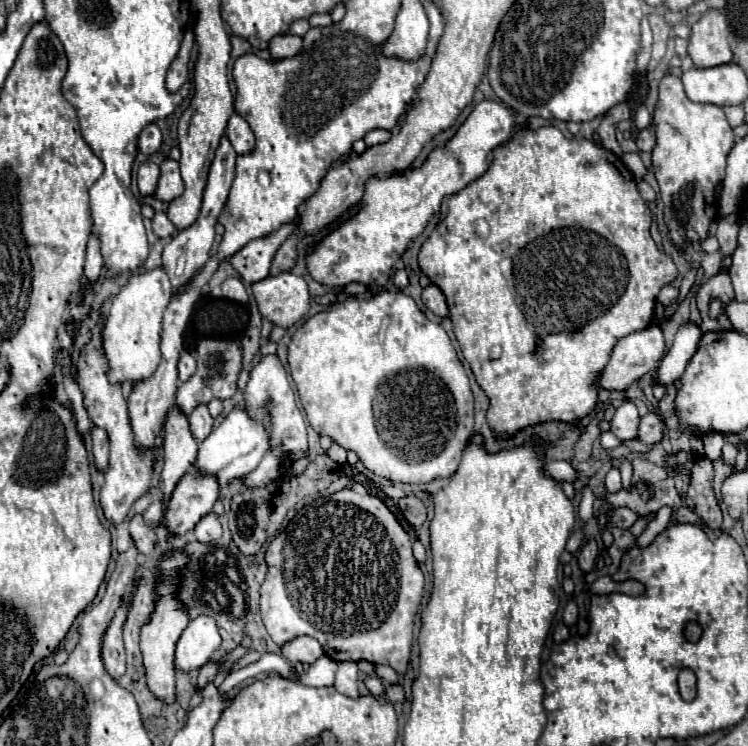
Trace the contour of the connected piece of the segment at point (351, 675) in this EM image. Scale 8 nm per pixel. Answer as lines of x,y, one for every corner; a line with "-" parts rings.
340,662
338,670
336,670
336,680
334,680
334,688
346,696
356,696
358,688
358,668
356,662

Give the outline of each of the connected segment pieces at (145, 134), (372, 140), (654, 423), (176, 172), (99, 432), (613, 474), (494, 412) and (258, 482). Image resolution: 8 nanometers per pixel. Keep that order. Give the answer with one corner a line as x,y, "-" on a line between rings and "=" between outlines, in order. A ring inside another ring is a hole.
148,124
140,136
138,136
138,150
146,156
154,154
158,148
160,148
160,142
162,142
162,134
160,134
160,128
156,124
=
374,130
374,132
366,134
364,142
366,142
366,146
378,146
378,144
388,142
390,138
392,138
392,134
388,130
=
648,412
646,416
640,418
638,424
638,440
644,444
654,444
662,438
662,422
654,412
=
166,158
160,164
160,180
158,180
154,196
158,200
170,202
170,200
174,200
174,198
178,198
182,194
182,188
184,188
184,184
182,184
178,162
172,160
172,158
=
102,428
92,430
92,454
94,454
94,464
98,470
108,468
108,436
=
610,468
606,478
604,478
604,484
606,484
606,490
608,492
620,492
622,490
622,484
620,484
620,470
618,468
=
546,126
538,130
518,130
508,142
492,150
490,168
480,178
470,182
464,190
450,194
442,200
440,224
422,244
418,254
418,264
420,264
420,270
432,280
432,284
436,284
446,296
450,320
454,324
454,334
458,338
458,344
462,346
462,354
470,362
476,382
488,396
490,406
486,412
486,422
498,440
504,440
520,432
522,428
536,426
548,420
574,424
574,422
580,422
596,408
598,390
600,390
598,378
610,360
612,348
620,338
652,324
654,302
660,288
670,284
678,276
674,262
656,248
650,236
650,224
652,224
650,210
642,200
642,196
638,194
634,176
622,164
622,160
592,140
586,140
580,136
566,138
554,126
-
554,230
556,230
556,244
550,246
550,232
-
494,348
500,348
498,358
492,358
=
272,450
272,452
268,452
268,454
262,458
262,462
258,464
258,468
256,468
254,472
250,472
250,474
246,474
246,476
242,478
242,484
244,484
246,488
266,486
266,484
278,480
278,476
280,476
280,466
282,466
282,452

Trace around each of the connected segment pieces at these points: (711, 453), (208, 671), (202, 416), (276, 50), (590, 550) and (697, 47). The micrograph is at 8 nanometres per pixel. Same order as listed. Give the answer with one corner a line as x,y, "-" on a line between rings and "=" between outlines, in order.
708,434
702,436
704,444
704,450
708,452
705,456
714,461
722,457
722,448
724,445
724,439
721,434
=
208,660
198,672
198,688
204,688
206,682
212,682
214,676
218,674
218,668
220,668
218,660
=
206,404
196,406
196,408
192,410
192,414
188,416
188,420
190,420
190,430
192,430
192,434
194,434
196,440
202,442
202,440
212,432
214,420
212,420
212,416
210,416
=
282,34
282,36
274,36
268,44
270,56
274,60
280,58
292,58
298,54
298,50
302,48
302,38
300,36
292,36
292,34
=
590,540
584,548
580,548
578,552
578,566
582,572
590,572
594,560
596,560
596,554
598,554
598,546
594,540
=
708,10
692,26
688,54
696,68
712,68
732,60
728,46
728,22
720,10

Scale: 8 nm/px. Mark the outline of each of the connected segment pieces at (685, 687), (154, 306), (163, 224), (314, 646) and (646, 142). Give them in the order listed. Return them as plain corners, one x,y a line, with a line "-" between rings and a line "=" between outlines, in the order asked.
684,668
678,676
678,686
680,686
682,696
696,696
696,676
694,676
694,672
=
164,268
136,272
122,286
122,290
112,302
102,332
104,352
110,362
110,382
126,382
126,380
138,382
150,376
154,368
158,368
162,316
166,304
170,302
170,296
172,296
172,286
=
164,212
154,214
154,218
152,218
152,230
154,230
154,234
158,238
170,238
172,234
176,234
174,224
168,220
168,216
=
296,636
288,642
284,642
280,646
280,650
282,650
282,656
286,660
300,662
300,664
312,664
324,654
318,640
314,640
310,636
=
650,124
648,128
644,128
644,130
640,130
640,132
638,132
636,144
638,144
638,150
640,150
640,152
652,152
652,148
654,148
654,144
656,144
654,124

